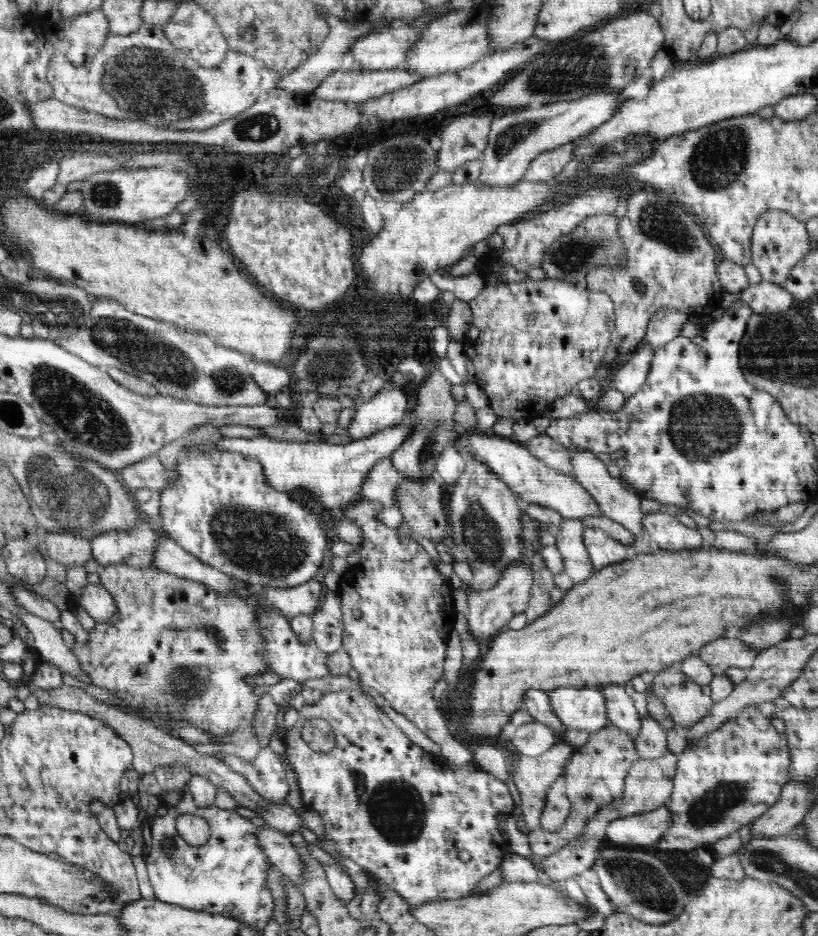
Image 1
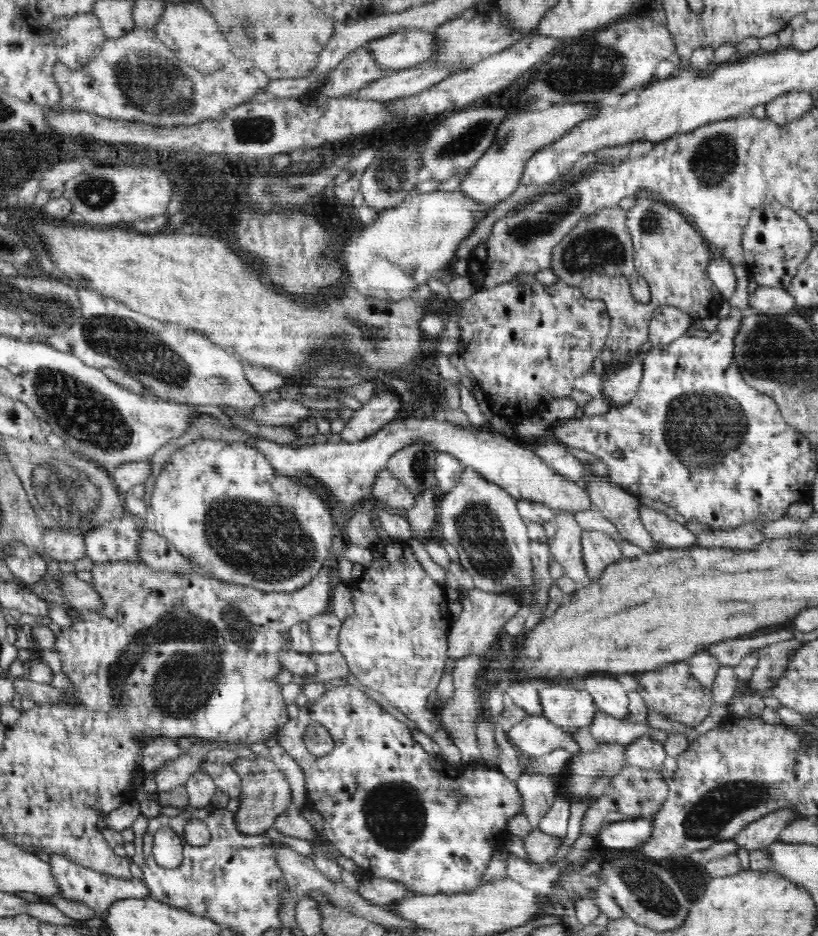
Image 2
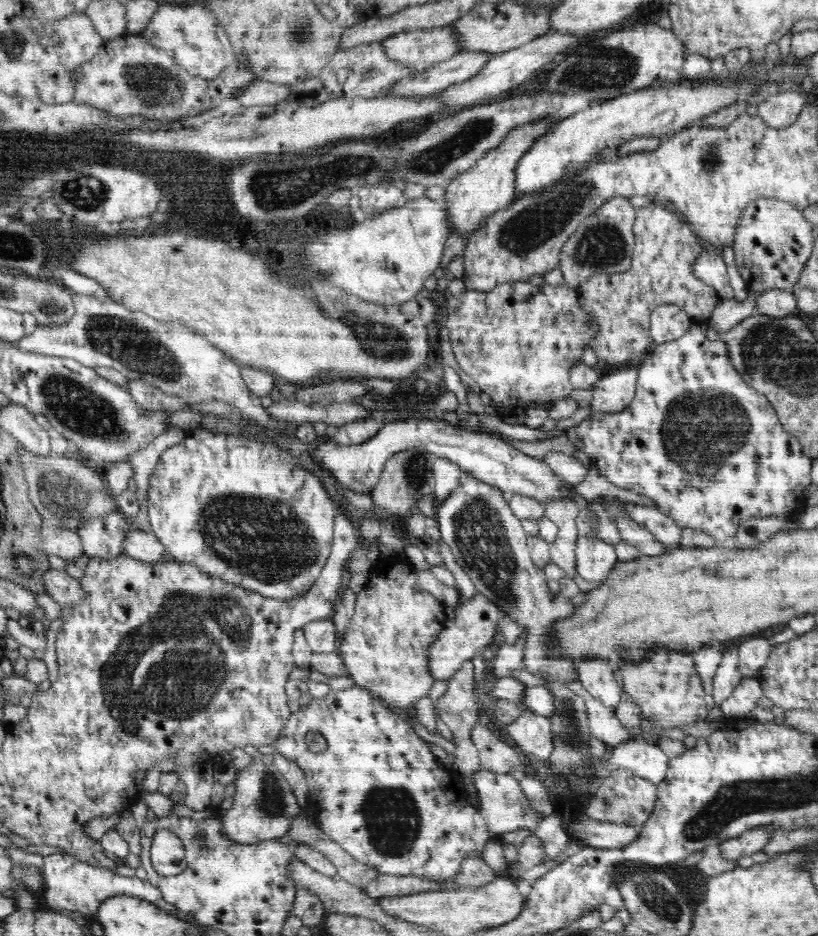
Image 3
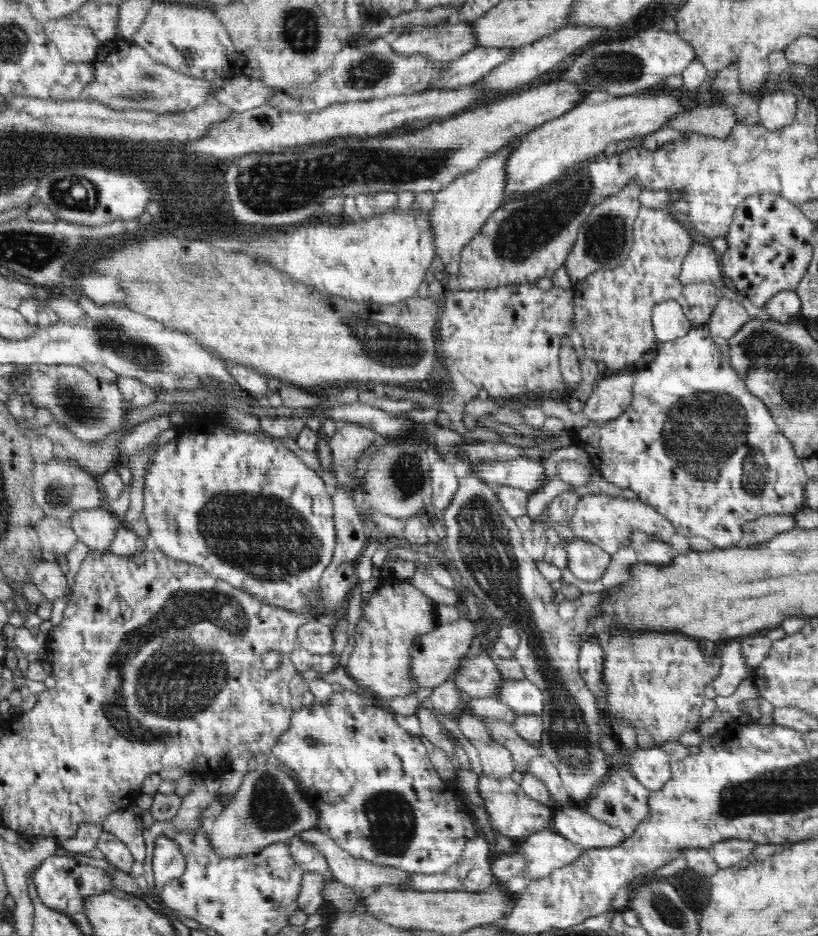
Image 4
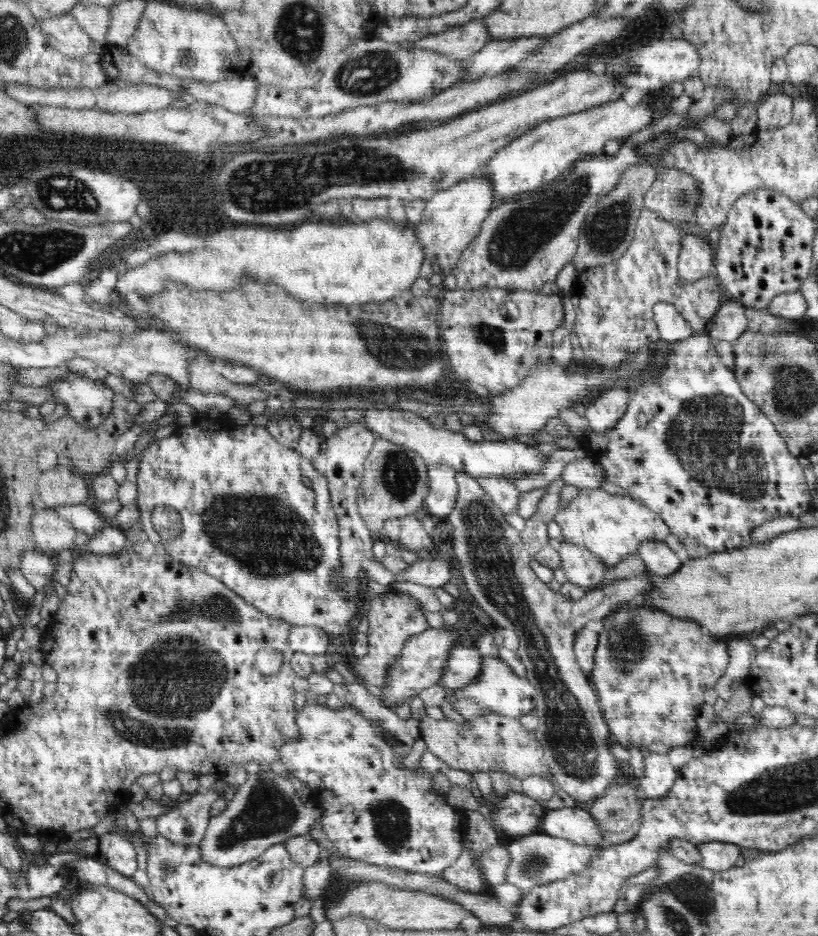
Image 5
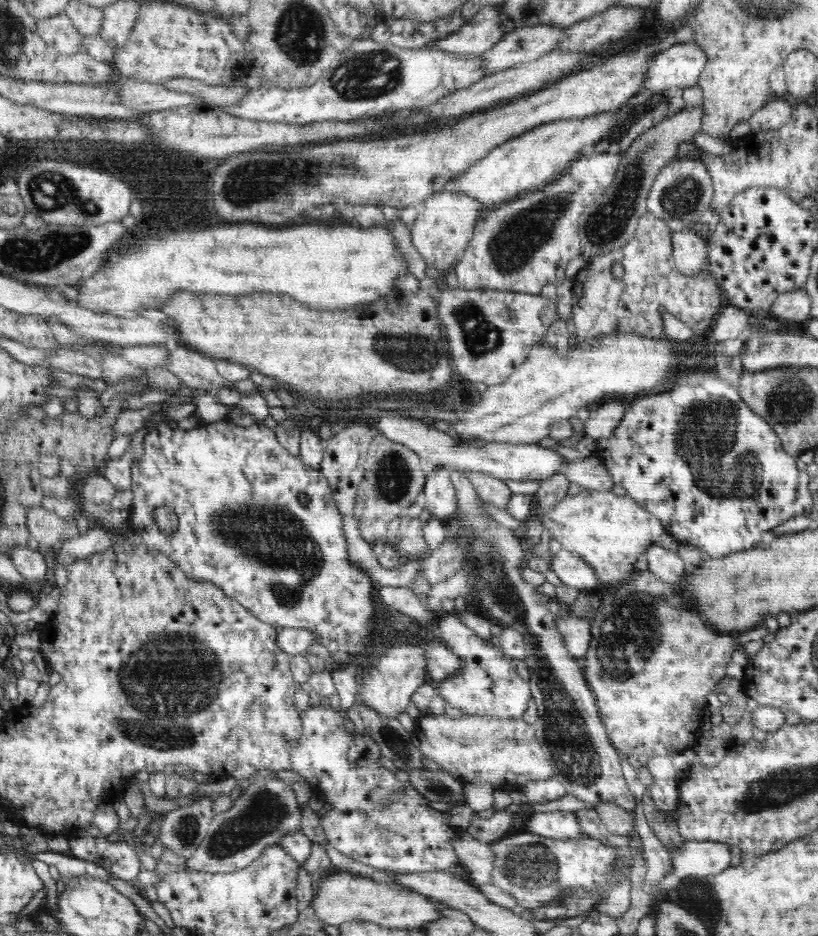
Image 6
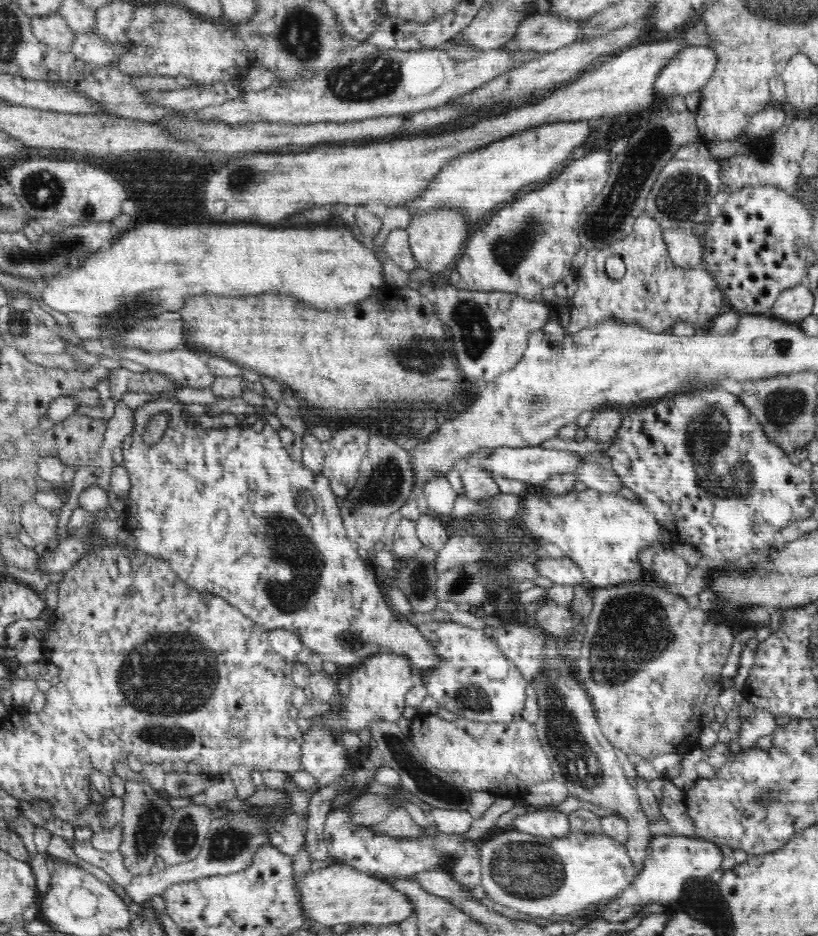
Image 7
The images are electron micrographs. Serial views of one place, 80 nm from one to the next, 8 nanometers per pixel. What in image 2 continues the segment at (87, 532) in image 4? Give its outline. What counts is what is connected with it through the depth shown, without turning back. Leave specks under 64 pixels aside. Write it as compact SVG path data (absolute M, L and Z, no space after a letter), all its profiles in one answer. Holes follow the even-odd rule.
M131 515L99 524L84 535L87 557L96 563L141 561L138 557L138 546L140 536L146 529L144 522Z

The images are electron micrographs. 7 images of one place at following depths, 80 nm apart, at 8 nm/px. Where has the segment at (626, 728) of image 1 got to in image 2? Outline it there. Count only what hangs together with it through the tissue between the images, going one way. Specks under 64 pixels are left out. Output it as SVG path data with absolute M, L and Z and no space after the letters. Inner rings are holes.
M592 673L589 677L586 675L583 679L584 688L594 697L595 706L607 712L608 715L620 720L627 721L628 718L628 690L622 686L620 679L606 673L598 675L598 673Z

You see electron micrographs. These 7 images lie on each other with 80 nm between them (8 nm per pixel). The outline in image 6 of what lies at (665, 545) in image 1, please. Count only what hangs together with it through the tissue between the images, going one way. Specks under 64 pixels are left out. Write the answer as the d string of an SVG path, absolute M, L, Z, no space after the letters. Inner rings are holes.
M590 489L578 495L567 495L542 516L542 522L552 539L558 541L563 549L576 553L594 569L600 583L609 585L630 579L636 573L633 565L638 556L667 533L662 522L631 497Z

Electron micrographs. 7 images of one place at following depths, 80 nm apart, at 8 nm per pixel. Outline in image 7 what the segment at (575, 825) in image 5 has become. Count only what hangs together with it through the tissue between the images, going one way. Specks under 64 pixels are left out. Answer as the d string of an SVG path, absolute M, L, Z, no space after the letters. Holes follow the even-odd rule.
M528 810L512 821L511 828L518 832L541 836L542 838L562 838L570 833L566 813L556 811Z

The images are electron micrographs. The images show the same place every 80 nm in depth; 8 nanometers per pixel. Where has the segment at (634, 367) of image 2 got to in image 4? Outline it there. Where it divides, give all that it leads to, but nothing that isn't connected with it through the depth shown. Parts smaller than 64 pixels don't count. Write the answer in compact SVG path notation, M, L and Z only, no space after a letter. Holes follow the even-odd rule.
M620 371L606 378L599 377L582 412L596 424L618 418L633 399L634 380L632 373Z

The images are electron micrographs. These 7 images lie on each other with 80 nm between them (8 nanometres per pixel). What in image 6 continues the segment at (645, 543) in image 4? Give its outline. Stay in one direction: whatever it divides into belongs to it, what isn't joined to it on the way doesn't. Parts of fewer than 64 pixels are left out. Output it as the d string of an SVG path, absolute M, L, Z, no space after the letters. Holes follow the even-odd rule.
M654 544L646 548L644 554L647 557L649 571L663 583L680 583L685 571L684 562L678 554Z

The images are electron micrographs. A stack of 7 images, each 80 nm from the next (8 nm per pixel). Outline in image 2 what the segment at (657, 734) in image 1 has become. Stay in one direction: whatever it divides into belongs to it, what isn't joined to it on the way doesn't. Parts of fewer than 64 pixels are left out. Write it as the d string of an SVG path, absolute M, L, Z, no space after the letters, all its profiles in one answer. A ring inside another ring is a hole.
M646 736L637 738L624 747L624 765L636 766L642 770L662 770L666 759L665 748L662 743Z

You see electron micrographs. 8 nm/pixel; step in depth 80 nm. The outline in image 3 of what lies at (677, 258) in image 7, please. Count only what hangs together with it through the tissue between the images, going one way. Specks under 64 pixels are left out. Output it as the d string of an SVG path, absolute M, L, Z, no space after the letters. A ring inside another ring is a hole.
M703 250L692 266L693 274L706 285L712 286L722 298L735 298L730 278L728 278L728 267L718 250Z

